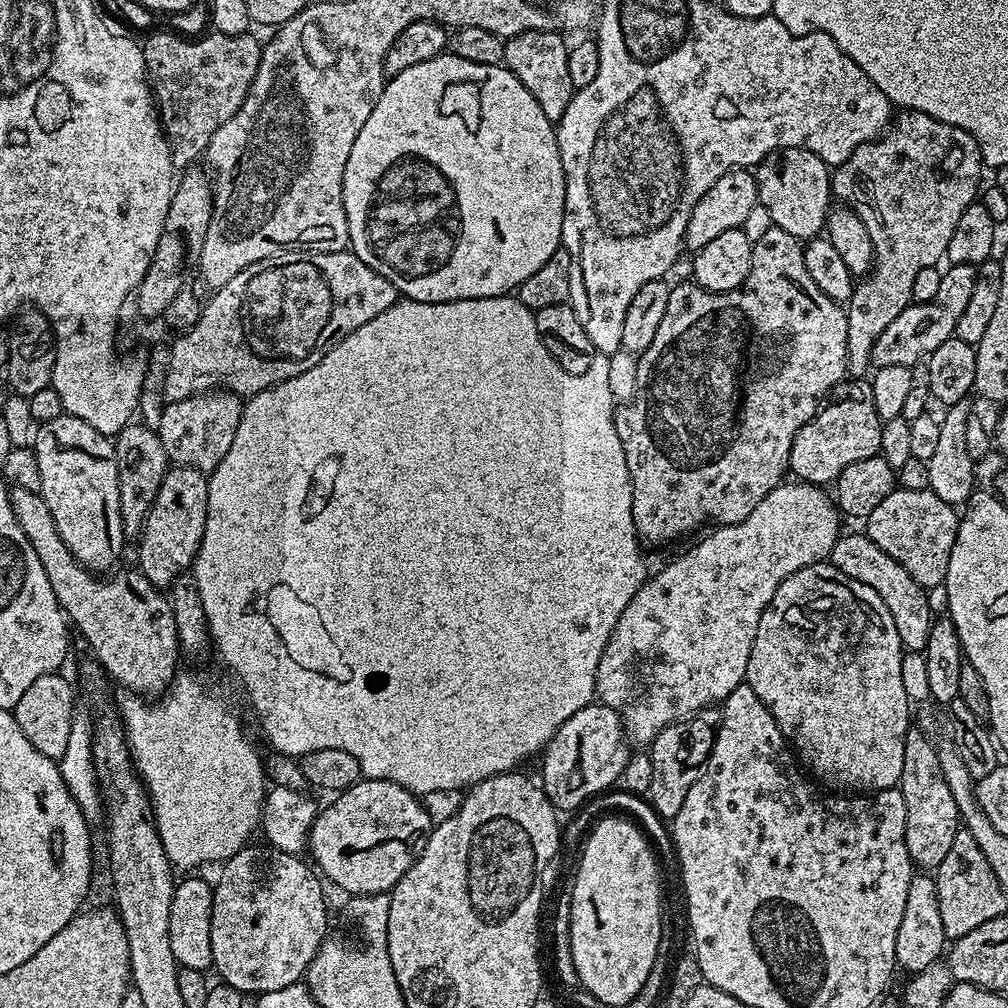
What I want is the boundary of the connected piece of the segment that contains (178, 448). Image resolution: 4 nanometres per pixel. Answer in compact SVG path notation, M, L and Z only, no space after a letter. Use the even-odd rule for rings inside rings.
M209 390L185 400L165 403L161 422L155 430L173 465L197 468L199 472L210 474L218 462L226 458L226 450L230 450L230 442L234 442L234 434L243 413L244 404L236 393Z

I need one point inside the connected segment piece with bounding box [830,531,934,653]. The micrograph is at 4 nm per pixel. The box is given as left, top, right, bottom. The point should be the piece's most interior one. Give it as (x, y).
(857, 555)

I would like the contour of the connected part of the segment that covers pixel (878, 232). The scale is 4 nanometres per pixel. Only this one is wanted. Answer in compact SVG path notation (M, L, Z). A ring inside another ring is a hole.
M911 110L901 111L881 136L858 146L846 162L835 165L831 173L832 195L857 212L868 225L874 253L872 271L853 287L852 297L846 305L846 362L848 372L856 375L853 377L863 377L860 375L869 371L878 334L882 334L882 330L886 330L886 326L890 326L890 322L894 322L894 318L898 318L898 314L902 314L902 310L913 303L915 276L922 270L937 267L941 263L939 260L947 257L954 226L958 226L962 210L966 210L977 199L982 188L980 175L983 172L986 172L986 165L978 150L978 142L974 142L966 130L938 122L938 118L930 118L930 114ZM911 216L920 220L920 228L883 228L880 225L904 224Z

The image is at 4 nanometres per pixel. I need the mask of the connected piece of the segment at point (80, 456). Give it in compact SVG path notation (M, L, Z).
M65 414L35 429L34 451L42 473L40 497L50 506L54 526L58 526L70 554L93 574L115 569L126 541L118 510L118 462L113 441L82 418Z

